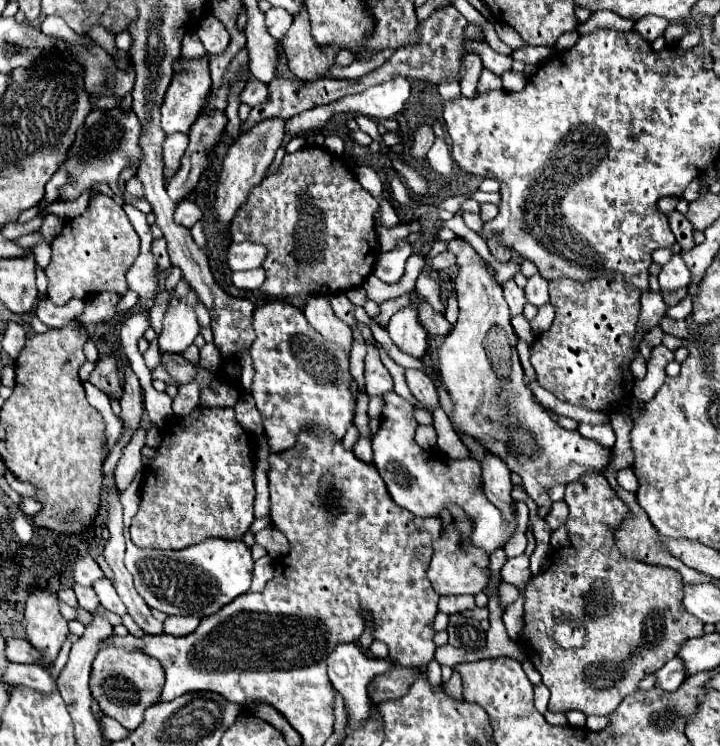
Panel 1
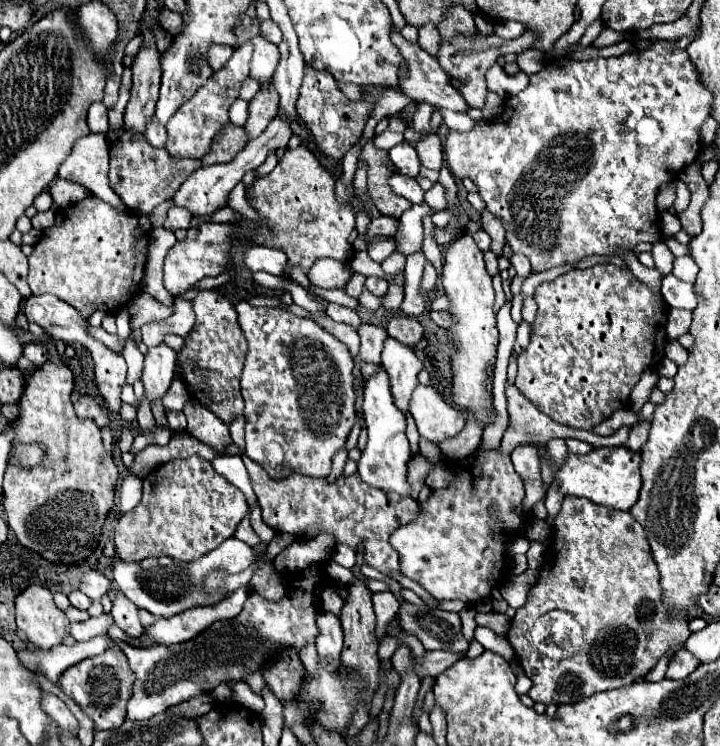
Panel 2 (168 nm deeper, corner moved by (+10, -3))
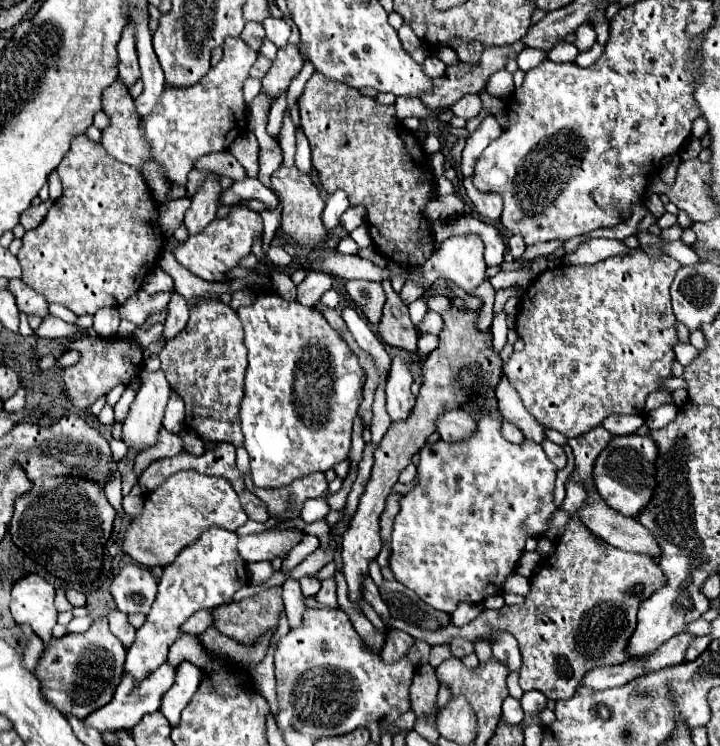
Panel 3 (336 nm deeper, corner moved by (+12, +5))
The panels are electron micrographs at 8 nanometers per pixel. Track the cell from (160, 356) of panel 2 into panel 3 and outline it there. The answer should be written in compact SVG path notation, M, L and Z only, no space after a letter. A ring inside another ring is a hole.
M142 370L140 380L142 386L122 426L122 442L134 452L144 452L158 442L164 408L170 396L170 386L162 370Z

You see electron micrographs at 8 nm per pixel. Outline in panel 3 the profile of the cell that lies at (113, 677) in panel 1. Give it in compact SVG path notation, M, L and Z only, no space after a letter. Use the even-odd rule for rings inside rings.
M98 618L82 634L66 634L62 638L52 638L34 670L40 686L44 690L44 700L58 708L64 716L88 716L112 700L116 686L122 680L126 650L108 630L108 620Z

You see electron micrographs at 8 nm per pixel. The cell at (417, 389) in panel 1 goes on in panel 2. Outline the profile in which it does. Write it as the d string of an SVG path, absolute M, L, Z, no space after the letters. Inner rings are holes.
M418 384L412 392L408 410L416 420L420 436L430 442L452 438L464 428L462 414L448 406L432 386Z

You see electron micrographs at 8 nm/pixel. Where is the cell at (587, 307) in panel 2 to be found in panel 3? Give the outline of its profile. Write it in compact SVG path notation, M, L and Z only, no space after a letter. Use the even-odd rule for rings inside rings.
M634 248L624 256L610 256L590 266L556 266L552 270L542 272L538 278L534 278L534 282L526 288L522 296L522 308L520 308L520 314L516 316L516 332L524 340L526 346L522 352L512 352L510 360L504 364L504 374L508 382L516 388L516 392L520 394L528 412L532 412L532 416L540 420L540 424L544 424L546 428L558 430L568 438L574 438L592 430L594 426L598 426L604 418L612 414L636 414L636 416L644 414L648 394L654 390L660 390L660 382L672 376L674 346L678 344L678 336L676 336L676 318L670 308L670 284L680 266L682 264L670 258L668 254L646 254L644 250Z

